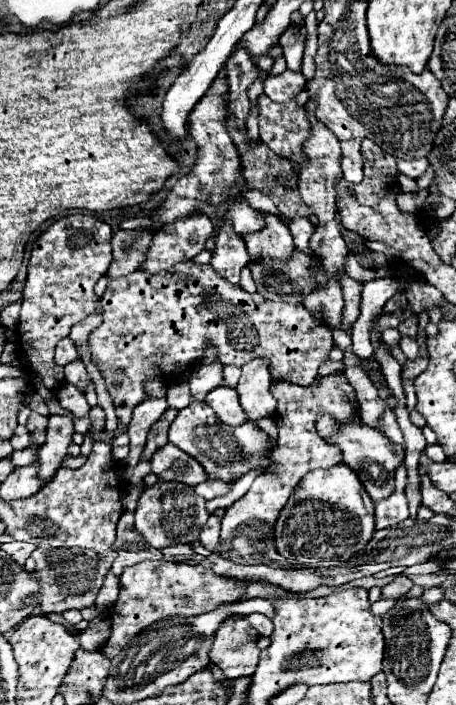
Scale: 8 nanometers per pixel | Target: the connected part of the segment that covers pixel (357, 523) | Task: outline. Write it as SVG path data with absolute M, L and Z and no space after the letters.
M344 463L304 475L274 527L276 549L294 567L318 567L318 559L336 557L336 549L364 547L372 535L374 501Z

